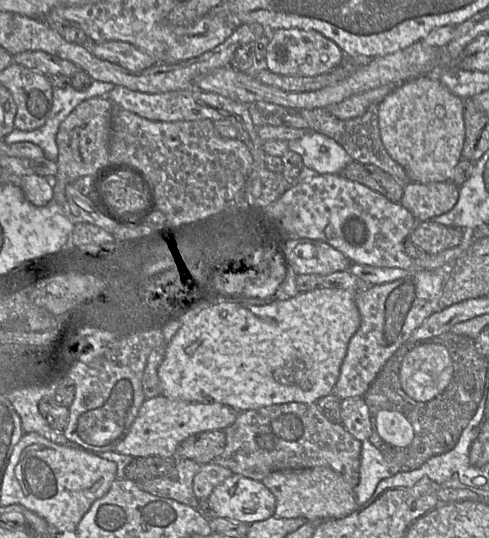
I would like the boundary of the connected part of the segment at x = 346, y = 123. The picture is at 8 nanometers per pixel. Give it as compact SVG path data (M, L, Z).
M268 102L251 103L248 110L252 123L257 128L264 125L284 126L321 133L341 145L354 161L377 166L404 187L412 182L405 169L389 155L382 143L378 124L378 104L369 106L363 115L349 120L340 120L325 108L288 108Z

